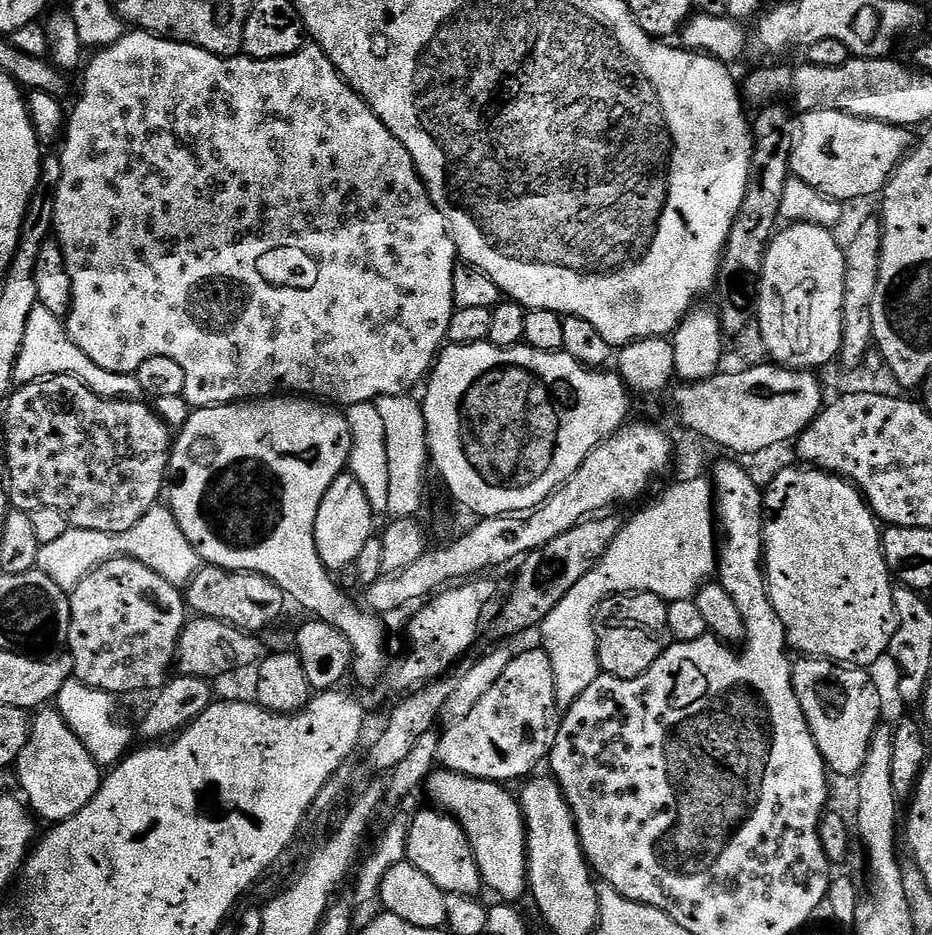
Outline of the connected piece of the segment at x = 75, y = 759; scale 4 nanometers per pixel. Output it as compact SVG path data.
M48 710L37 711L31 717L28 741L26 746L22 746L22 754L16 759L14 773L20 779L27 807L41 821L59 822L78 814L82 806L86 806L90 798L94 798L94 794L100 789L102 769L94 762L94 758L90 758L86 746L82 746L70 726L66 726L59 712L44 711Z

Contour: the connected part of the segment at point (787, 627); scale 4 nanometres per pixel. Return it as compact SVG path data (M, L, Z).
M796 466L800 468L784 468L772 481L764 492L764 575L768 582L768 597L778 614L782 618L784 632L788 635L788 643L808 658L822 660L834 660L837 664L845 666L869 666L885 659L890 642L894 638L896 629L896 611L894 610L894 598L892 589L894 577L888 571L888 563L884 557L882 543L882 528L867 500L861 496L856 485L830 472L822 472L811 466Z

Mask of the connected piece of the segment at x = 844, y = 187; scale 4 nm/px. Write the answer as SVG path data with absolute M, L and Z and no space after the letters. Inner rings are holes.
M819 108L799 117L791 175L831 200L847 202L863 196L875 197L883 193L892 171L908 155L913 143L909 129Z

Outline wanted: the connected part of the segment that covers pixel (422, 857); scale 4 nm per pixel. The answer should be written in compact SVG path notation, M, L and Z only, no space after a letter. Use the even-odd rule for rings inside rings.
M439 811L420 812L408 824L407 863L413 864L434 886L450 894L479 897L482 881L474 850L460 825Z

